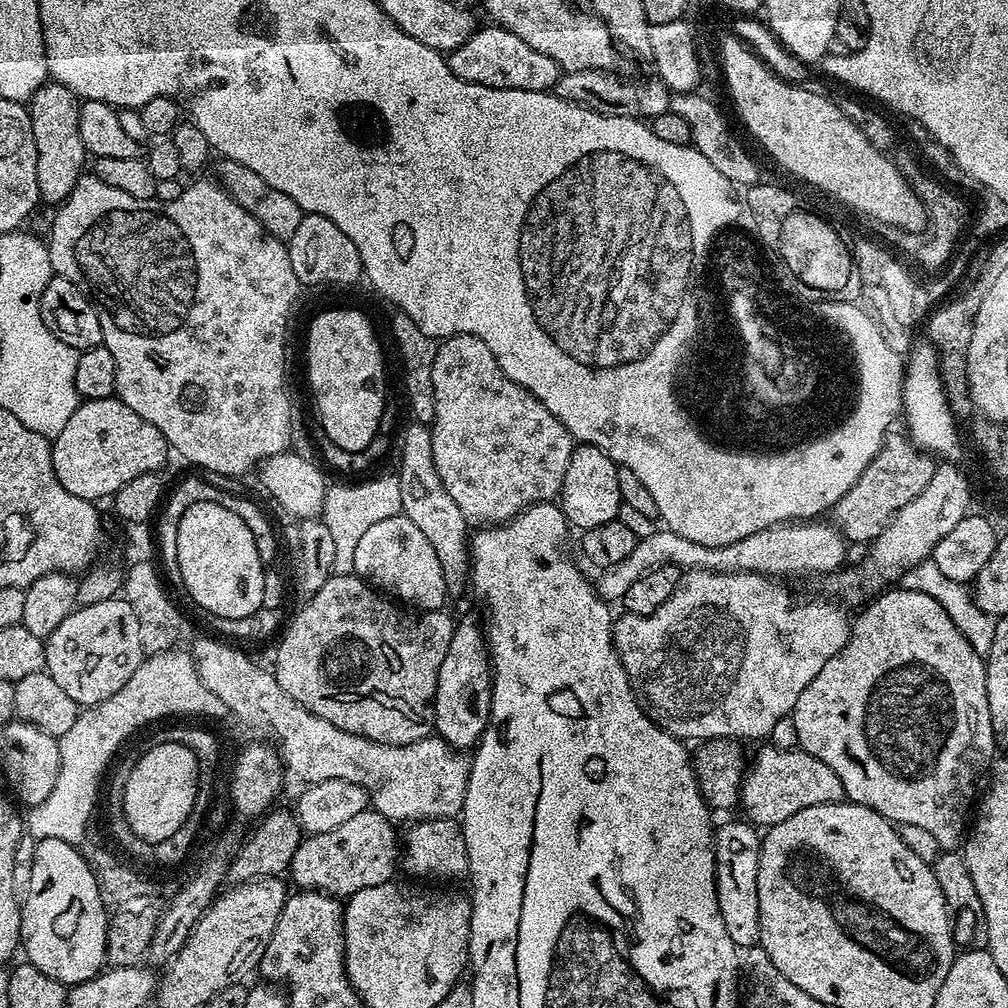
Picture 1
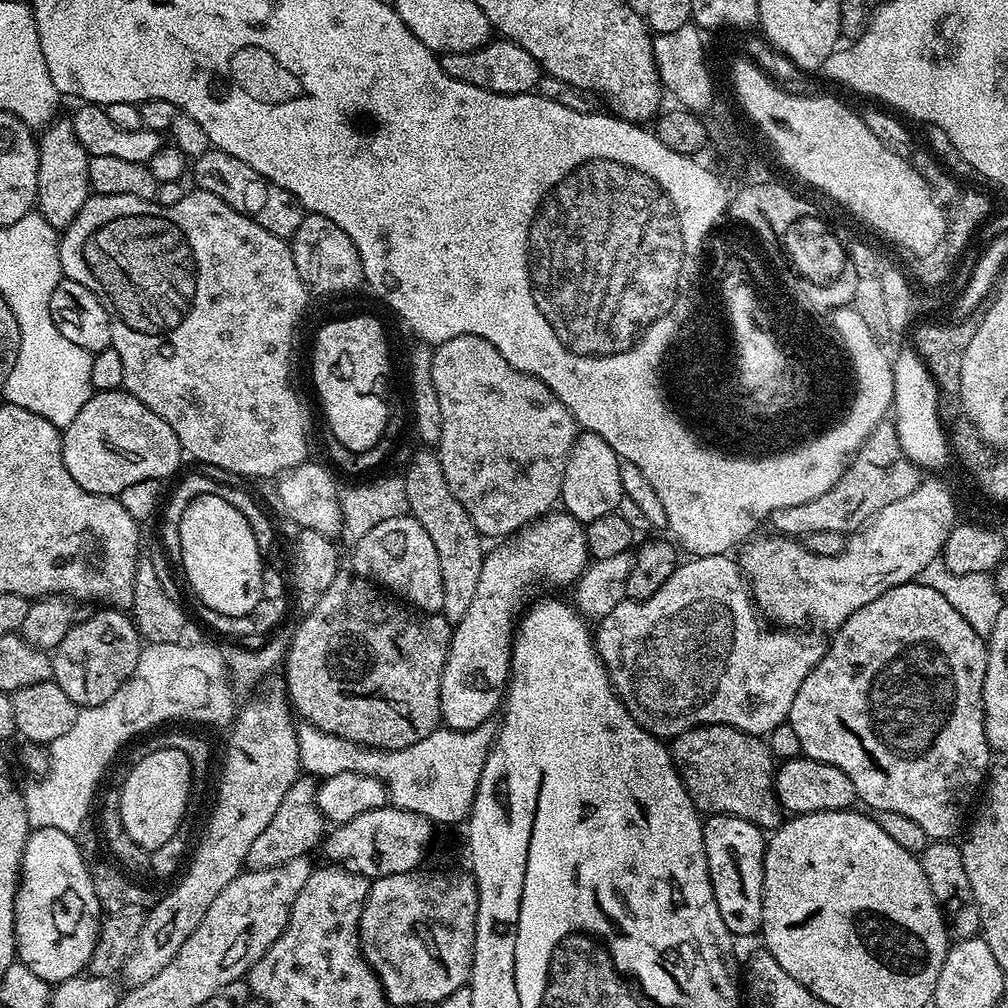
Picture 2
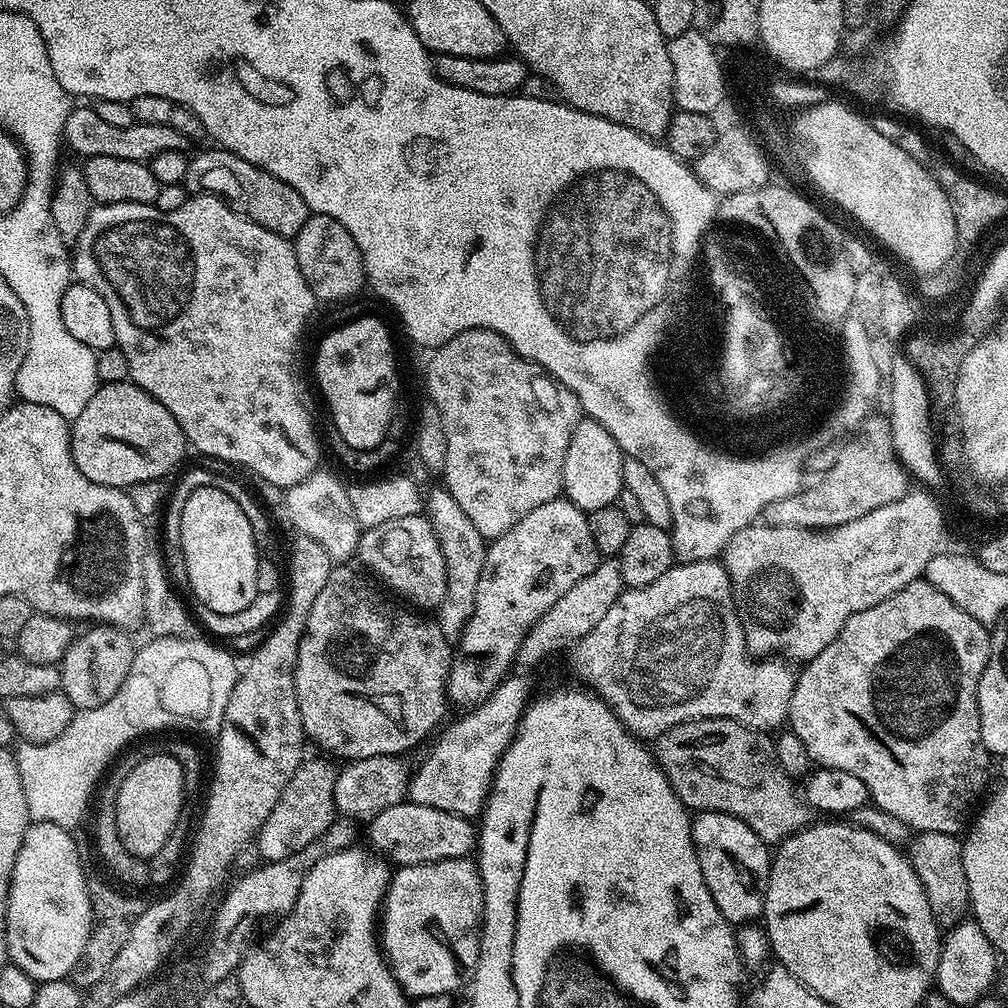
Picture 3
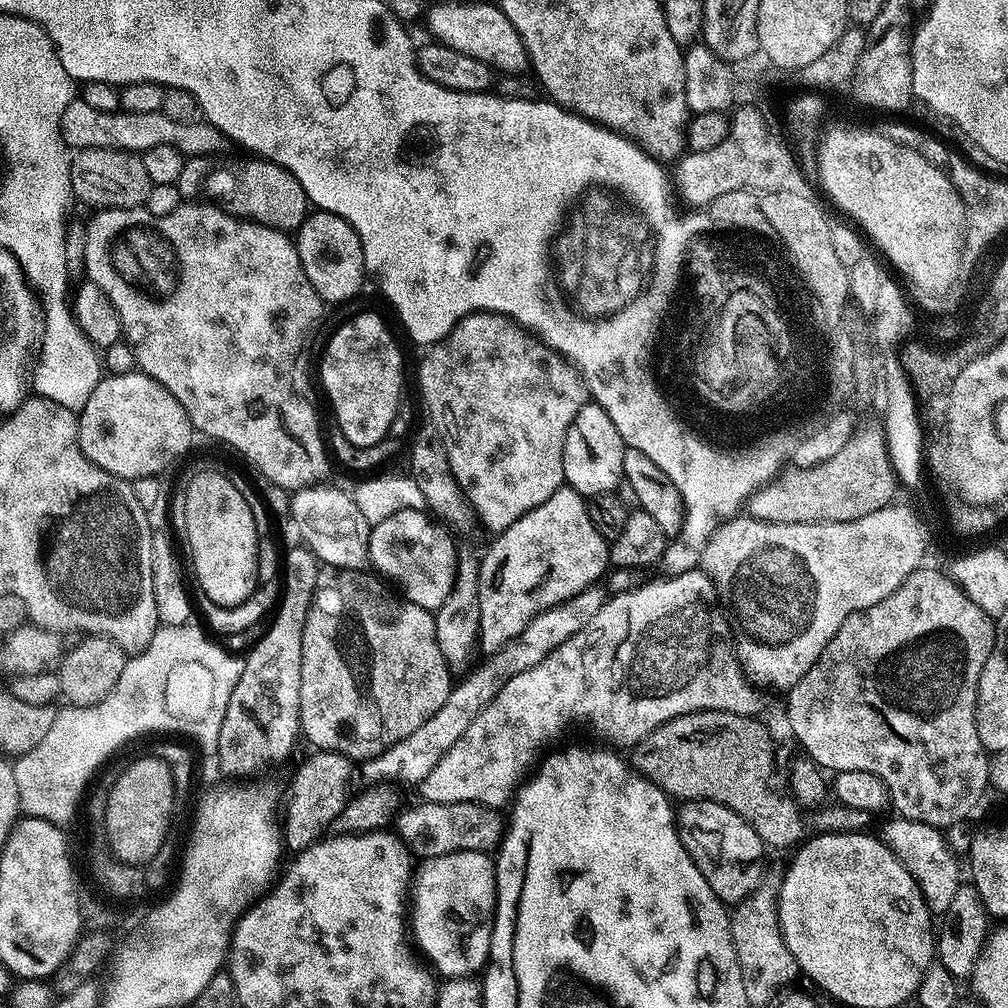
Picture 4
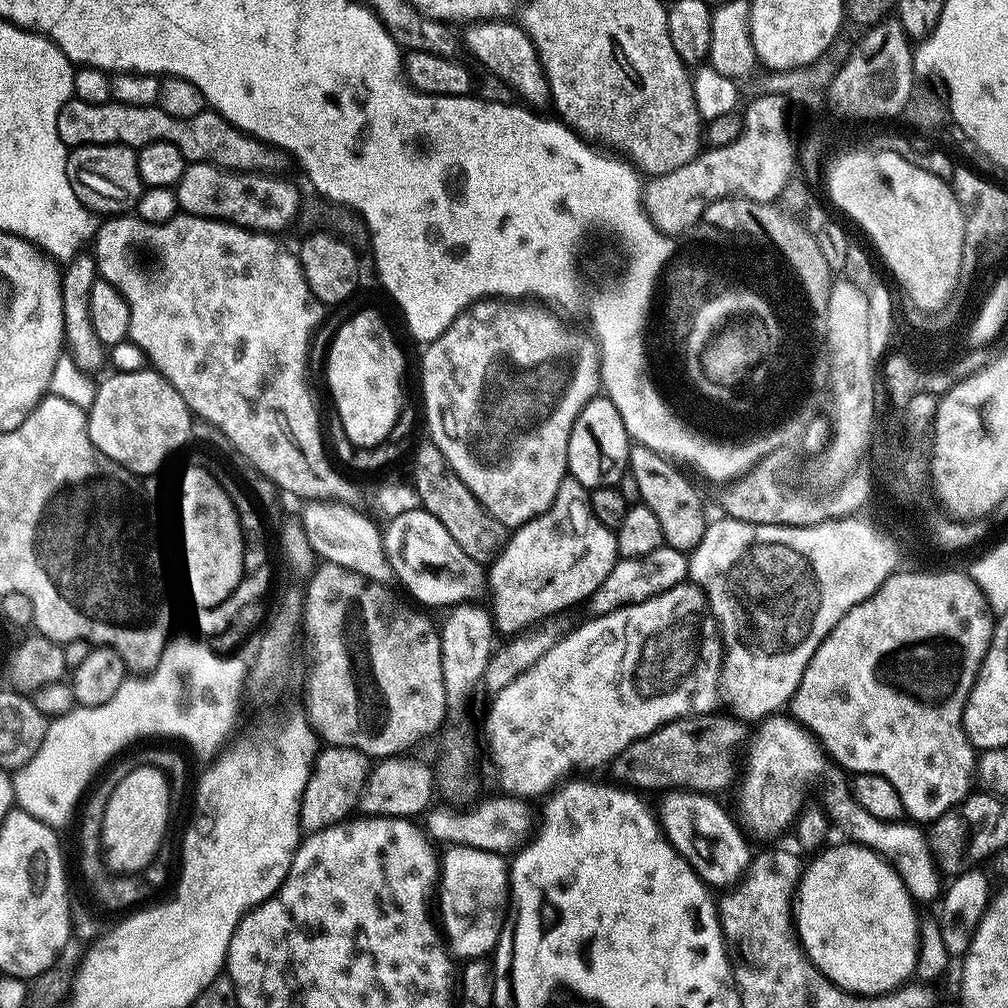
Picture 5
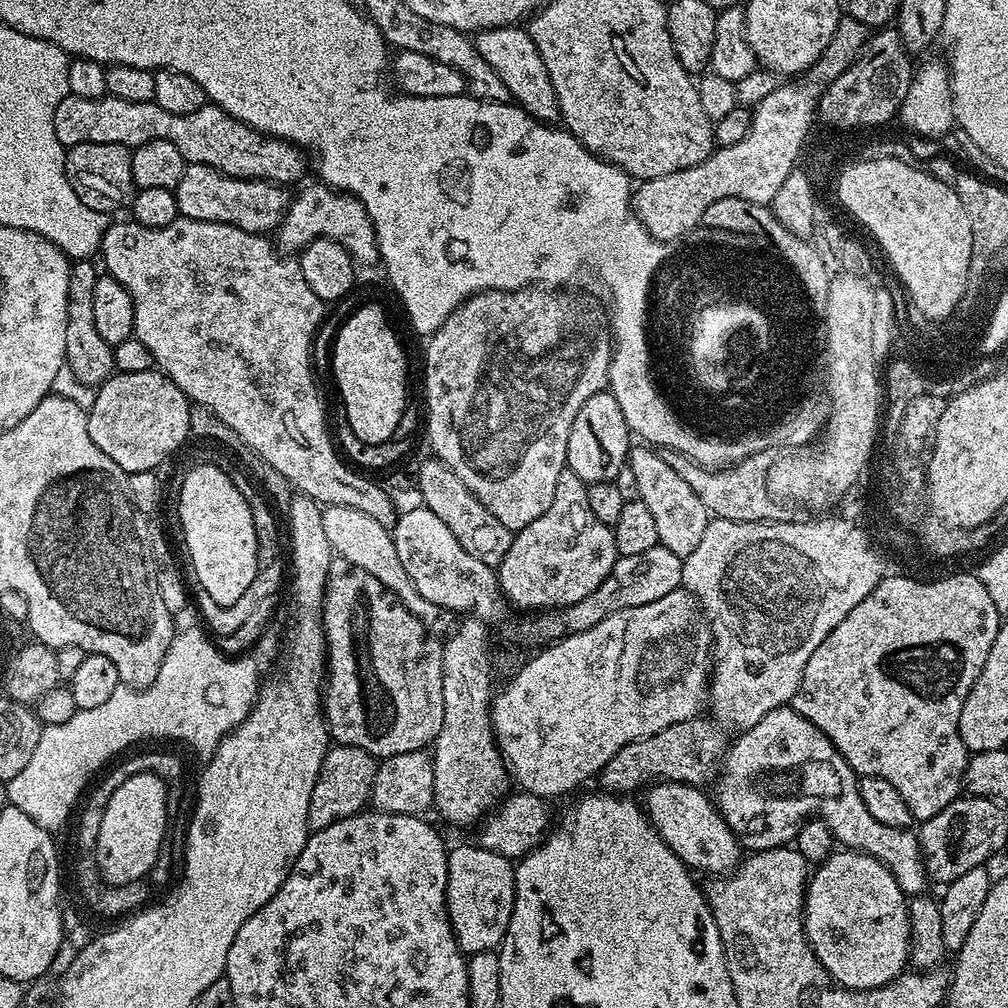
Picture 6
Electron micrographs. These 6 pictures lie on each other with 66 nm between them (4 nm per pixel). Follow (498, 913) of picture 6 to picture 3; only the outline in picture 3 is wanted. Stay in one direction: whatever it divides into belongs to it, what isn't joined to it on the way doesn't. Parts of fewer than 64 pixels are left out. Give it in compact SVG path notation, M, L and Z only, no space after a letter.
M468 858L439 860L433 864L400 866L391 873L378 917L378 939L394 978L409 997L456 994L463 984L471 985L476 974L483 923L484 887L479 867Z

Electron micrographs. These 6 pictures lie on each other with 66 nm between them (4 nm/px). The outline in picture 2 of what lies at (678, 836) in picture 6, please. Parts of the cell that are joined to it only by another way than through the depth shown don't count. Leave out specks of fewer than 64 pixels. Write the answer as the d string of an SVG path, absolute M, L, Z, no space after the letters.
M709 815L703 826L706 862L712 879L714 902L718 902L718 914L722 914L729 936L757 935L762 926L765 833L756 824L737 816Z

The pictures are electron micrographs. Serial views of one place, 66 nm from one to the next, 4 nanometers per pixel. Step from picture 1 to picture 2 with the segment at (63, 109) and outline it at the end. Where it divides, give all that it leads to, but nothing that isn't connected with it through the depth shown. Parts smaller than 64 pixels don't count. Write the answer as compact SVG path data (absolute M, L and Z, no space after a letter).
M53 119L39 133L38 147L38 190L36 191L36 208L40 216L46 218L51 228L63 230L78 214L78 210L88 201L88 152L78 142L78 134L74 134L71 119Z

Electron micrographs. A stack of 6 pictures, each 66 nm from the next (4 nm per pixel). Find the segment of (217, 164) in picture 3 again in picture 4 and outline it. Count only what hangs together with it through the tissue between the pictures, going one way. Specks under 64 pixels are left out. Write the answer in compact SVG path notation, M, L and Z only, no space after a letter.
M228 154L215 156L189 156L182 166L182 174L176 179L176 189L181 197L200 198L211 202L240 220L252 220L280 232L295 233L310 215L310 205L302 182L294 178L282 166L259 158L231 160Z

